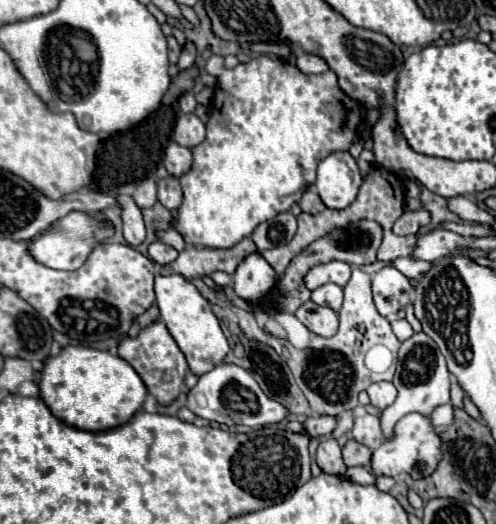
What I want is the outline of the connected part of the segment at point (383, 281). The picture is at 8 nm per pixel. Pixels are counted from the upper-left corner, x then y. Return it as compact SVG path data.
M385 266L373 276L373 300L381 316L393 318L411 302L413 286L399 270Z

